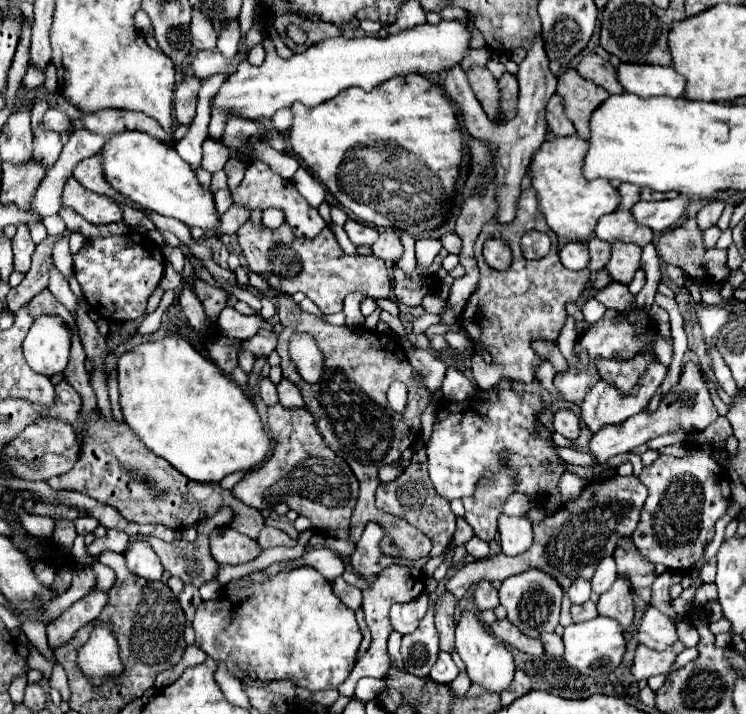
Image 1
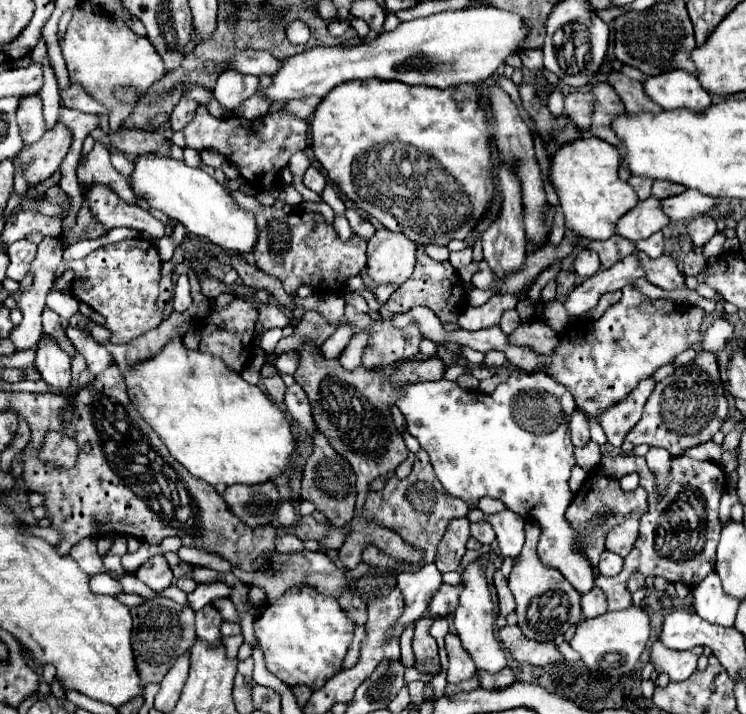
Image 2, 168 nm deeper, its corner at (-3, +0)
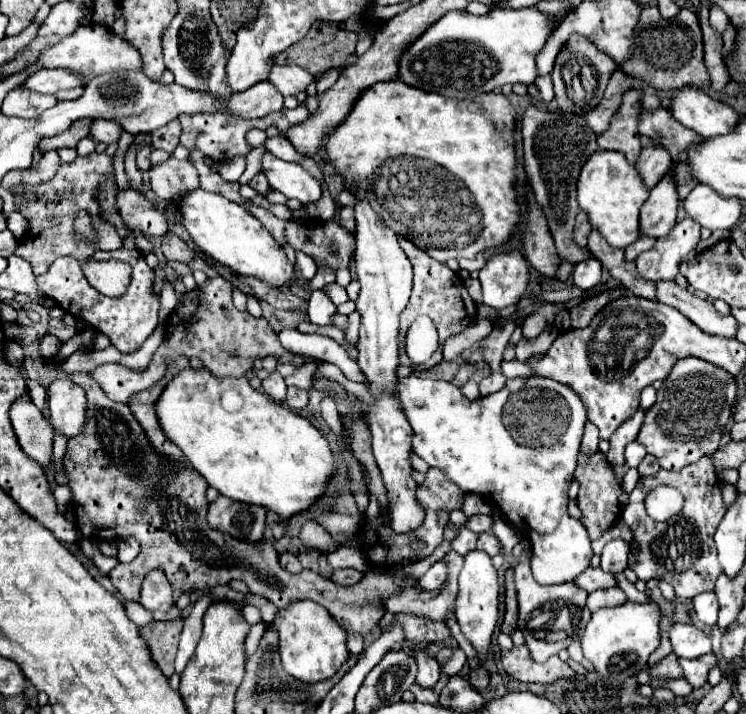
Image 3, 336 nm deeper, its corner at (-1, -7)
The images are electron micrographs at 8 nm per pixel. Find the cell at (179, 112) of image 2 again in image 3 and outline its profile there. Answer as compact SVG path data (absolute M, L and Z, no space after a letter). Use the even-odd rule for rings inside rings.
M174 119L168 125L152 131L150 135L152 135L152 147L154 149L162 149L162 151L166 151L166 153L172 155L174 149L176 149L176 145L178 145L180 123L178 123L178 119Z

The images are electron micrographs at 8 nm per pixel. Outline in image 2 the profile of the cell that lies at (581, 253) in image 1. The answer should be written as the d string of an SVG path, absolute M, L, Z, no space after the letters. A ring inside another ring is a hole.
M582 248L576 258L574 258L574 270L578 276L582 278L590 278L592 274L596 274L600 270L600 260L598 260L598 254L588 250L588 248Z

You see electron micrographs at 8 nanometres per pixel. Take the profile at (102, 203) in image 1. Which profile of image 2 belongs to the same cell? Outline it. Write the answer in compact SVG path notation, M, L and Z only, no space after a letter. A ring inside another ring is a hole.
M108 186L84 188L84 200L88 202L92 216L106 230L112 230L116 226L126 226L144 232L154 240L160 240L164 236L164 224L160 220L156 220L148 210L140 206L130 206L122 202Z

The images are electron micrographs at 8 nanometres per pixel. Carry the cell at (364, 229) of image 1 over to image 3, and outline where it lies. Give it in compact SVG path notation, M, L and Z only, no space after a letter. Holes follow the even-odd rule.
M340 207L340 223L346 227L346 231L354 233L356 223L354 223L354 209L352 207Z

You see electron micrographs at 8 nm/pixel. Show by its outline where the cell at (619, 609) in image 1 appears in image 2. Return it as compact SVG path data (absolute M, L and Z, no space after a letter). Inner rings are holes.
M626 456L622 458L628 472L640 474L640 486L648 492L648 514L640 520L640 534L632 548L632 552L624 558L623 568L614 578L600 576L596 586L604 592L608 610L624 610L632 606L632 594L627 589L632 574L658 574L670 582L682 582L688 586L696 586L708 572L714 570L716 564L716 544L720 540L720 522L718 522L718 506L724 494L726 476L720 465L710 460L699 461L685 456L674 457L668 474L666 494L658 494L656 474L646 466L644 458Z

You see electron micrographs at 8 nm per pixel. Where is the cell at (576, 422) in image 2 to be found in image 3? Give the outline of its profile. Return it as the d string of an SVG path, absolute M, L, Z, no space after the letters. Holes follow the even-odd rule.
M586 423L586 431L584 431L580 451L584 455L594 455L598 451L598 427L594 427L592 423Z

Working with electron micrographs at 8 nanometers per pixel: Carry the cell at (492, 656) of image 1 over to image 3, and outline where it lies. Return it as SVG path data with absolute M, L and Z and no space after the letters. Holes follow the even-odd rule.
M478 549L466 553L464 567L460 571L460 589L458 589L458 597L456 597L456 619L458 619L458 625L460 625L462 633L466 635L466 639L478 651L480 659L484 659L484 655L488 651L492 633L498 623L498 605L500 605L498 595L500 595L498 573L496 573L496 567L492 565L490 555L482 553Z

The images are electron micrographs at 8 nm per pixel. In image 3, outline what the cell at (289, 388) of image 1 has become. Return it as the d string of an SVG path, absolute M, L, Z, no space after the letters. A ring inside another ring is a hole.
M288 387L288 397L286 397L286 405L294 411L300 411L308 405L308 391L298 389L298 387Z

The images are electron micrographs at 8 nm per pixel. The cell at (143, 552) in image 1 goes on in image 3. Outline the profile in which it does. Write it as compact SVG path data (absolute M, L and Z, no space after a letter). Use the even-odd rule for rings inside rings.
M150 571L142 583L140 603L148 611L170 611L174 605L172 587L162 571Z

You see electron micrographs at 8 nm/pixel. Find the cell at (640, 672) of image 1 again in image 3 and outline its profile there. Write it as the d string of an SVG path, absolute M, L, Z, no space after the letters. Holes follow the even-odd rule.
M710 653L710 655L702 655L702 657L698 657L698 659L680 659L680 665L682 665L682 669L684 669L686 681L688 681L694 689L700 689L700 687L706 685L710 669L718 665L718 657L716 657L714 653Z

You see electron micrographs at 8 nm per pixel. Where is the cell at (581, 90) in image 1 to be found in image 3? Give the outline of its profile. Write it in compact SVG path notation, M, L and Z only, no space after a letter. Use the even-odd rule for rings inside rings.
M628 91L622 107L612 117L612 123L604 135L598 137L598 147L604 151L620 151L630 163L636 163L642 145L638 143L638 111L642 103L642 91Z

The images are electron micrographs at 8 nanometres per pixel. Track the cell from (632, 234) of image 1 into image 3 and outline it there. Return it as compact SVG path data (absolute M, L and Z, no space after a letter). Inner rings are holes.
M672 169L658 181L658 185L650 191L648 201L640 211L640 225L642 235L648 237L662 237L676 225L676 211L678 211L678 189L672 177Z

